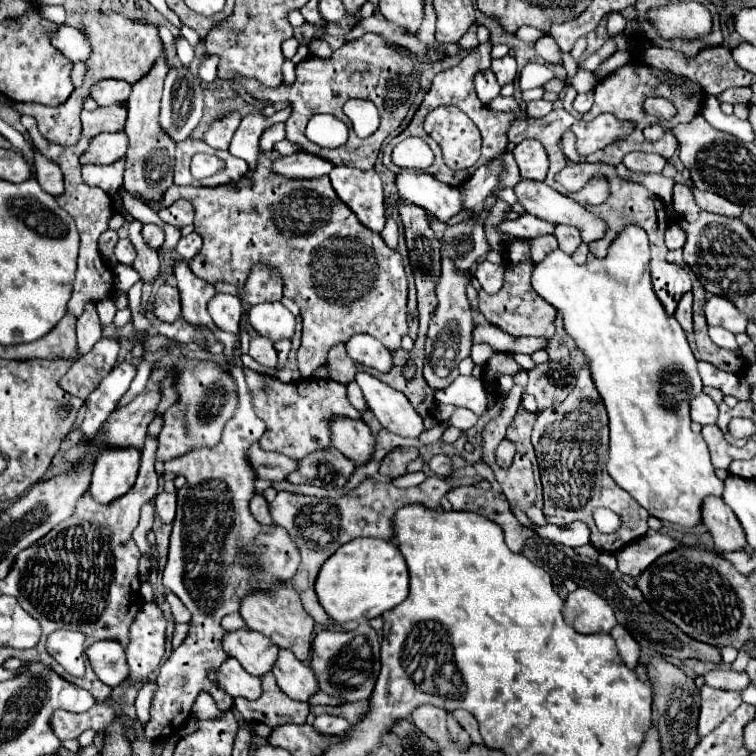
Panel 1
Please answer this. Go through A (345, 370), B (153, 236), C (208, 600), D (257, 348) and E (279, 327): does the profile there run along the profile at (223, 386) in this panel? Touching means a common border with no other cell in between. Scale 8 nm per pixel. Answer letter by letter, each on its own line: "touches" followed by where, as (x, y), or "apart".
A: apart
B: apart
C: touches (221, 428)
D: apart
E: apart

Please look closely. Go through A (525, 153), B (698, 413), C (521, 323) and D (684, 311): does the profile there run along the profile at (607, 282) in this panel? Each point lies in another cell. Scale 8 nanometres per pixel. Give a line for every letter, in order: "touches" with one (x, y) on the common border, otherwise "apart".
A: apart
B: touches (689, 406)
C: touches (543, 298)
D: touches (682, 330)

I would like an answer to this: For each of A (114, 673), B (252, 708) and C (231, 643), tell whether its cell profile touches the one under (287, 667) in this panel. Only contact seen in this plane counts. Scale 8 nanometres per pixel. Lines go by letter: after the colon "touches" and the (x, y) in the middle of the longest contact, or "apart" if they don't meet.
A: apart
B: touches (284, 691)
C: touches (276, 660)

